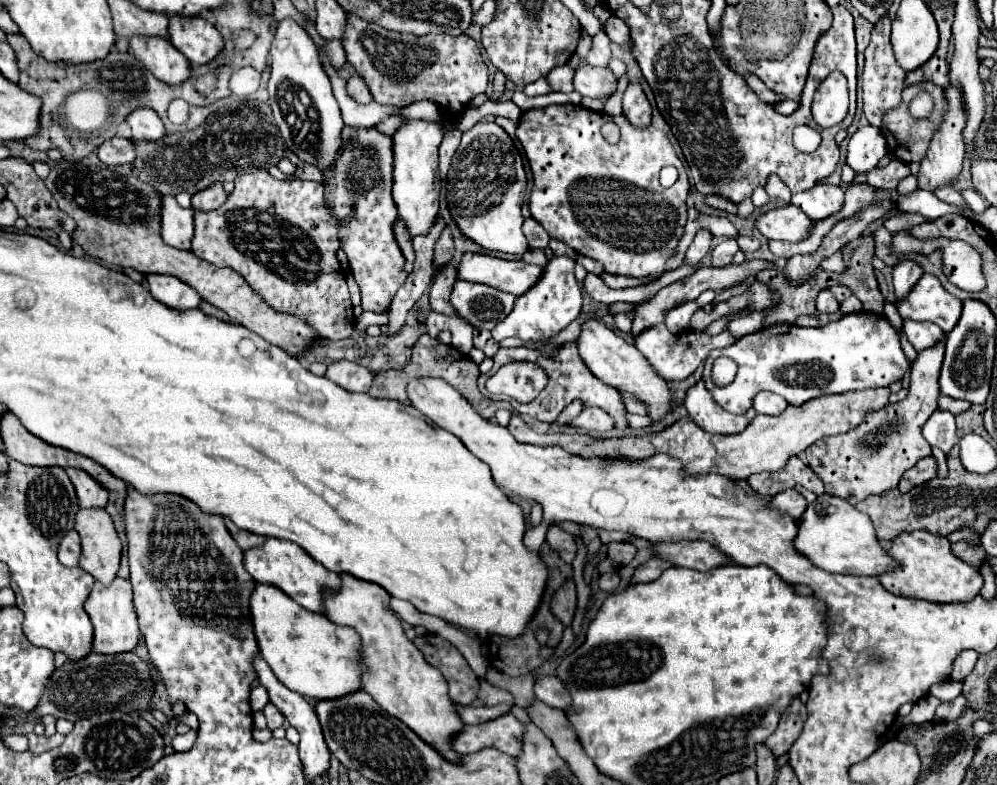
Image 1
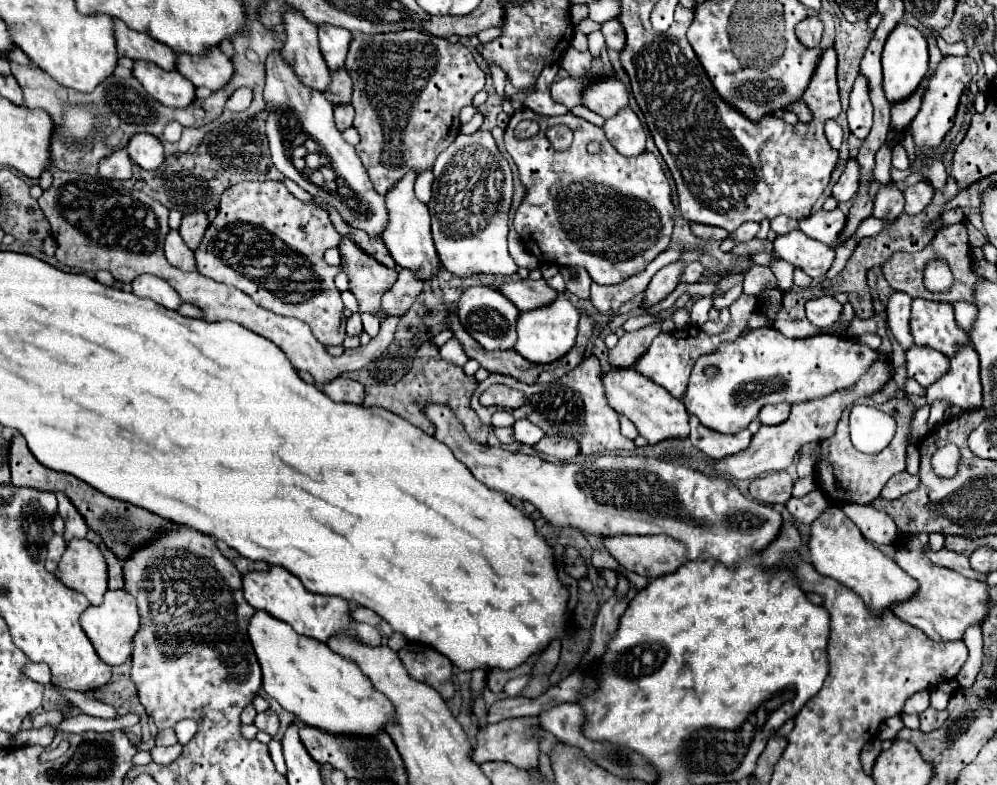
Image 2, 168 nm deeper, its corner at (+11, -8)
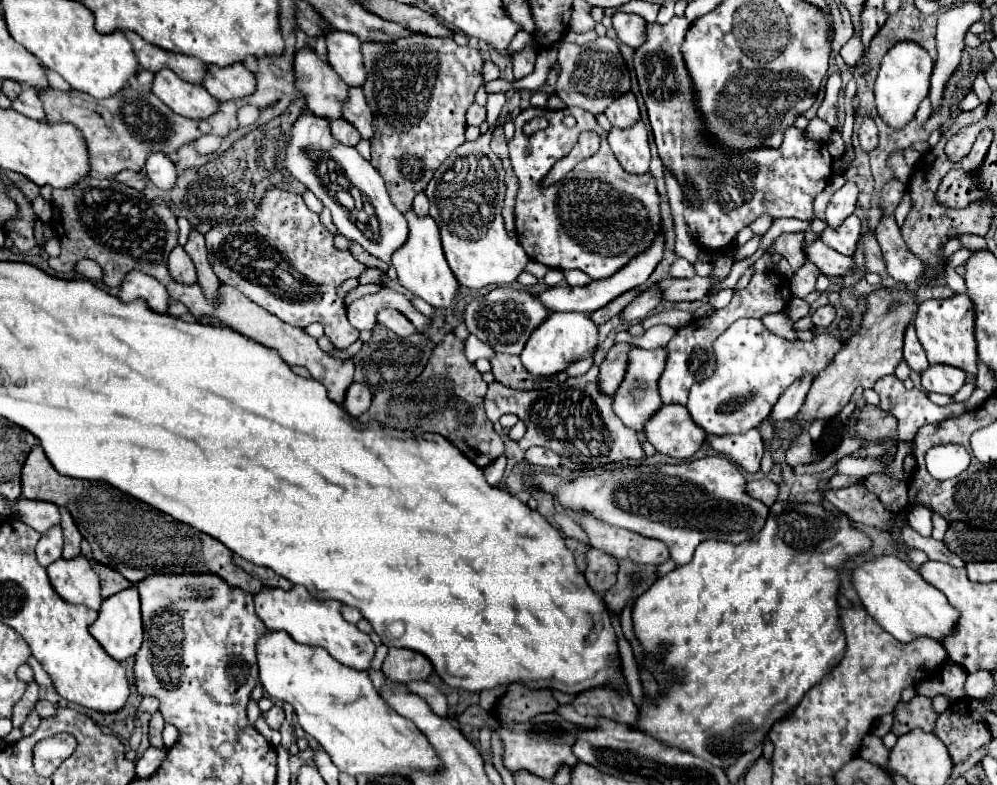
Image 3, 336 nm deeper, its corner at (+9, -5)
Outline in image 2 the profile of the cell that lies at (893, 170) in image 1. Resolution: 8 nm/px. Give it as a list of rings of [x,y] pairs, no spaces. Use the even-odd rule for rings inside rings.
[[[884,184],[876,192],[874,198],[874,216],[876,218],[888,218],[890,222],[904,210],[904,192],[894,184]]]

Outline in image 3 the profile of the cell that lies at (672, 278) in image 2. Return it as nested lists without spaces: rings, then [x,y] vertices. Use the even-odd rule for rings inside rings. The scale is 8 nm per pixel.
[[[652,285],[648,291],[644,291],[642,295],[638,295],[618,317],[622,319],[622,323],[634,323],[636,319],[648,317],[648,313],[654,311],[660,301],[662,301],[662,295],[656,289],[656,285]]]

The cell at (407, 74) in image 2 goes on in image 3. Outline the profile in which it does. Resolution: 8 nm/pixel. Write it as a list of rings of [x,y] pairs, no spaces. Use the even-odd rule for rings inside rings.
[[[416,33],[412,37],[400,37],[396,39],[394,43],[362,43],[362,55],[364,55],[364,65],[366,65],[366,71],[368,71],[368,79],[364,83],[364,95],[366,95],[366,101],[374,113],[374,139],[372,139],[372,165],[374,169],[382,175],[384,183],[386,183],[386,189],[388,189],[388,195],[392,199],[392,203],[396,205],[398,211],[406,213],[412,209],[412,201],[418,193],[422,193],[426,189],[426,185],[430,183],[434,171],[448,159],[448,155],[460,147],[464,143],[464,131],[466,131],[466,109],[474,103],[474,95],[478,91],[478,87],[482,85],[482,57],[480,53],[474,49],[474,47],[460,47],[456,45],[454,39],[446,37],[430,37],[430,35],[422,35],[422,33]]]

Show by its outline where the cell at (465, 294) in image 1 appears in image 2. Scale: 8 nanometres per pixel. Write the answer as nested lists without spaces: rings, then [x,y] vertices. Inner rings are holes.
[[[472,286],[462,292],[458,300],[458,318],[468,334],[486,350],[510,350],[516,342],[518,308],[498,290],[488,286]]]

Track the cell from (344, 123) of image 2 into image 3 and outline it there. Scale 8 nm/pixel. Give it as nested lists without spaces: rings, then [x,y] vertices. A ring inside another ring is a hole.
[[[346,119],[330,121],[330,131],[334,133],[334,139],[338,139],[342,145],[356,147],[356,145],[358,145],[358,141],[360,141],[358,131],[356,131],[356,129],[346,121]]]

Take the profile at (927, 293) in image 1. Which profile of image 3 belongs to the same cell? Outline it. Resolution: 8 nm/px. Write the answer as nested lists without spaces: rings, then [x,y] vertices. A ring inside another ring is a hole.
[[[956,295],[944,301],[930,299],[924,301],[918,309],[916,321],[916,335],[922,343],[930,365],[952,365],[976,377],[978,373],[978,353],[974,343],[974,305],[970,303],[968,295]]]

